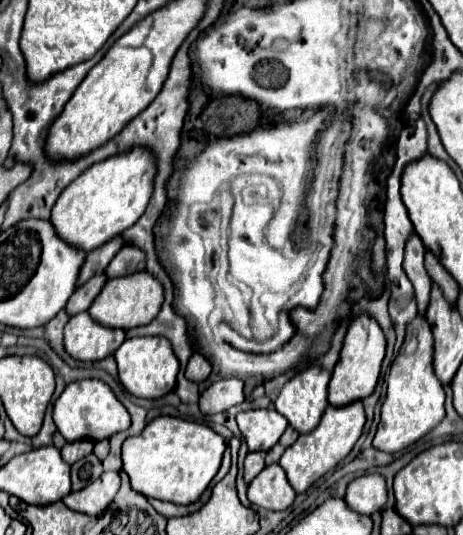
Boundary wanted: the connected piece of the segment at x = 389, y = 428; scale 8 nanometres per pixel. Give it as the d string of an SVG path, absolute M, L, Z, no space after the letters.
M416 316L412 326L418 330L418 346L412 354L398 354L386 376L386 398L380 408L380 424L374 436L374 446L382 452L400 452L428 434L444 418L444 388L432 368L432 332L424 316Z

